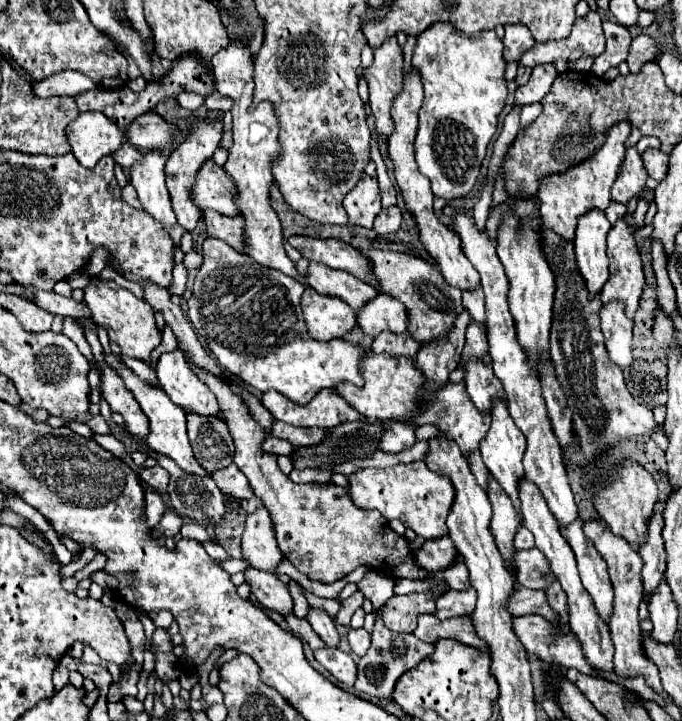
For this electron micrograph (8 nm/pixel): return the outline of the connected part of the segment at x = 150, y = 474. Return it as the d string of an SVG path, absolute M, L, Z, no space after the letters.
M159 465L141 471L139 475L149 487L153 487L157 493L165 493L167 485L169 485L169 473L165 473L165 469L161 469Z

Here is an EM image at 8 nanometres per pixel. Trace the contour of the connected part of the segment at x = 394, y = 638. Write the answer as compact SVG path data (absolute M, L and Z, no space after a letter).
M377 617L373 625L373 633L371 633L371 647L365 653L365 657L361 657L357 663L355 689L361 693L367 693L369 697L389 697L401 673L409 671L431 653L433 653L431 643L425 643L411 633L393 633L391 629L385 627L383 617Z

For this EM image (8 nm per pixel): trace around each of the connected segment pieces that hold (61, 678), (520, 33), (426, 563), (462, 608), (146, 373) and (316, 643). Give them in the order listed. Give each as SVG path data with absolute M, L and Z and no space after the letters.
M59 665L53 673L53 685L55 687L53 695L60 691L67 683L69 683L69 671L66 667Z
M505 25L503 45L505 45L503 51L505 61L519 61L521 55L535 45L535 41L529 29L525 29L525 25Z
M447 535L439 539L427 539L423 547L415 553L417 565L421 565L427 571L447 569L449 565L453 565L453 557L457 557L457 549Z
M469 587L465 591L447 589L447 593L441 593L441 597L437 597L435 617L449 619L449 617L457 617L457 615L471 615L473 605L475 605L473 587Z
M124 357L122 359L124 363L140 377L140 379L149 383L153 387L160 387L156 372L151 370L146 363L138 359Z
M293 611L291 613L287 613L287 617L285 617L285 621L287 621L287 625L289 625L289 629L299 637L299 639L303 639L311 649L319 649L319 647L325 647L323 645L323 641L319 641L319 637L311 631L311 625L309 625L309 621L305 621L305 619L299 619Z

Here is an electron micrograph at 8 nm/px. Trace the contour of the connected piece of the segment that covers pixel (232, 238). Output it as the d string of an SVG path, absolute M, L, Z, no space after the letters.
M203 211L205 217L205 225L207 225L207 235L217 237L221 241L225 241L227 245L231 245L237 251L245 251L245 219L243 217L221 217L219 213L213 211Z

